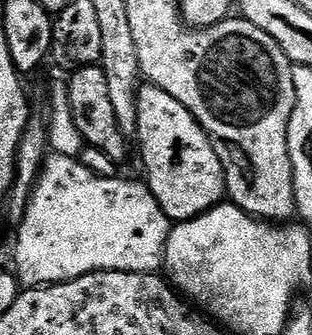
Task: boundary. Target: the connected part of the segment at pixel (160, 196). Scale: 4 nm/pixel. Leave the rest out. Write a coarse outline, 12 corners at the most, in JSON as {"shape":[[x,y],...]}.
{"shape":[[139,86],[145,182],[170,220],[227,198],[215,140]]}

